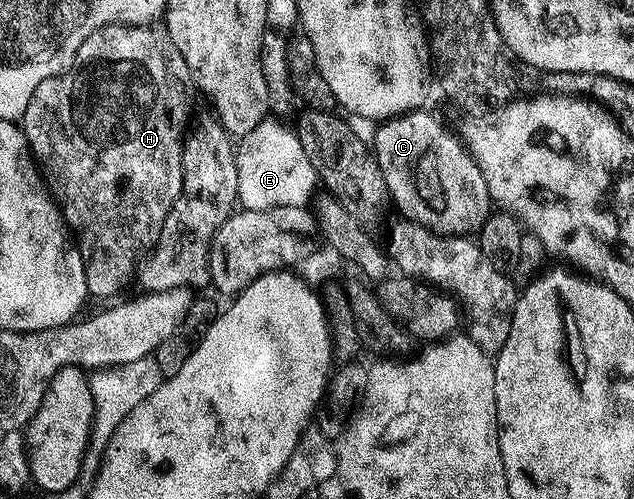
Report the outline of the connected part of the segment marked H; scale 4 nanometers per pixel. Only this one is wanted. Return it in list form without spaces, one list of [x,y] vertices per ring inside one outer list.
[[[151,24],[146,26],[106,26],[105,28],[97,28],[93,32],[93,36],[89,36],[89,40],[85,40],[85,44],[81,44],[81,48],[77,48],[75,59],[69,69],[49,80],[41,80],[41,84],[37,84],[37,92],[33,92],[33,96],[29,96],[29,104],[23,113],[21,127],[27,137],[30,154],[41,171],[41,177],[47,183],[52,198],[59,206],[59,210],[63,213],[63,218],[74,236],[85,268],[87,293],[90,297],[107,298],[113,295],[120,290],[122,282],[130,274],[132,277],[136,273],[141,255],[150,251],[151,247],[158,242],[161,228],[165,224],[165,216],[169,216],[173,204],[183,193],[183,169],[181,168],[185,137],[183,121],[187,118],[187,82],[191,81],[191,69],[185,64],[185,56],[181,56],[181,52],[177,52],[177,44],[173,44],[166,29],[156,28]]]

